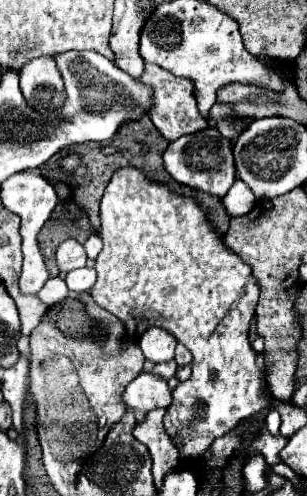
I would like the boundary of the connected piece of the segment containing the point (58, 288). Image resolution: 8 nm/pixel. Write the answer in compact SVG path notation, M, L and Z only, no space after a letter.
M54 277L47 280L45 285L37 293L37 296L44 304L51 307L66 297L76 299L78 294L71 292L63 279Z

